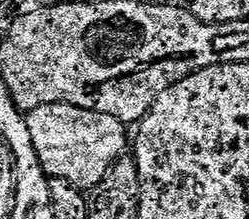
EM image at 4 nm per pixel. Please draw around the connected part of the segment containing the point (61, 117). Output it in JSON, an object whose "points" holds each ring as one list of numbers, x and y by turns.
{"points":[[52,107,41,109,27,116,30,129,30,141,34,141,34,153,38,153,40,168,45,175,52,179,61,179,77,189,96,187,108,175,112,162,124,151,124,146,129,146,130,135,123,124,117,120,107,119,96,115,95,112,83,112,80,107]]}

